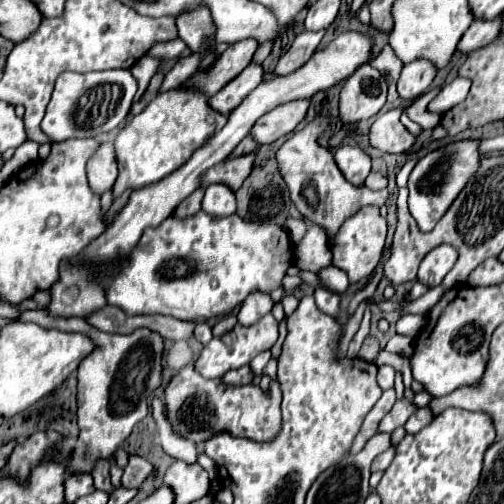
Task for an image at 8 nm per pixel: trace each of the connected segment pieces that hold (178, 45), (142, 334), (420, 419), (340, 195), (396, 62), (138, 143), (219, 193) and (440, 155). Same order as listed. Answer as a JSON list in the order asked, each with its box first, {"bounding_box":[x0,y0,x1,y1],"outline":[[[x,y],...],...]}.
[{"bounding_box":[147,38,185,62],"outline":[[[175,38],[169,42],[155,42],[147,50],[147,56],[153,56],[153,58],[159,58],[161,62],[165,62],[165,60],[179,58],[183,54],[183,50],[185,50],[185,42],[181,38]]]},{"bounding_box":[19,310,163,488],"outline":[[[21,310],[19,319],[35,322],[43,328],[57,328],[65,332],[81,332],[89,336],[95,350],[79,364],[77,384],[77,424],[79,440],[69,462],[71,472],[91,472],[99,458],[111,460],[113,488],[121,486],[123,470],[113,462],[113,452],[131,434],[133,426],[149,414],[149,398],[163,382],[163,340],[161,334],[137,328],[131,334],[105,334],[89,326],[85,318],[53,318],[45,310]]]},{"bounding_box":[405,406,433,434],"outline":[[[423,406],[423,408],[419,408],[419,410],[405,422],[405,430],[407,430],[407,434],[415,434],[415,432],[423,430],[431,420],[433,420],[431,408],[429,408],[429,406]]]},{"bounding_box":[277,116,389,236],"outline":[[[315,116],[301,130],[295,130],[277,150],[277,166],[291,192],[291,202],[297,206],[301,216],[321,224],[327,230],[327,236],[333,236],[343,224],[343,220],[353,216],[361,206],[367,204],[383,206],[387,202],[389,190],[373,192],[369,188],[355,188],[353,184],[345,182],[345,176],[341,174],[341,170],[333,160],[333,152],[321,148],[317,142],[321,132],[325,132],[329,124],[331,124],[331,116]]]},{"bounding_box":[369,46,403,104],"outline":[[[385,46],[385,48],[369,62],[369,64],[371,64],[373,68],[377,68],[377,70],[385,76],[385,80],[387,80],[387,84],[389,84],[389,96],[387,96],[387,102],[389,102],[389,104],[395,102],[395,100],[399,98],[395,84],[397,84],[397,80],[399,80],[403,62],[393,54],[391,46]]]},{"bounding_box":[113,90,227,198],"outline":[[[189,90],[161,92],[141,114],[131,118],[119,132],[115,154],[119,162],[119,178],[113,186],[113,196],[119,198],[125,190],[137,190],[163,180],[181,168],[203,142],[225,126],[227,118],[207,104],[207,96]]]},{"bounding_box":[203,184,235,218],"outline":[[[221,184],[209,186],[205,190],[203,210],[211,218],[225,218],[229,214],[235,214],[235,194],[227,186],[221,186]]]},{"bounding_box":[409,138,483,232],"outline":[[[479,138],[451,142],[443,148],[425,154],[415,164],[409,176],[409,210],[421,232],[433,230],[433,226],[441,220],[445,210],[449,210],[449,206],[457,198],[457,194],[465,188],[465,182],[469,182],[469,178],[477,172],[477,166],[481,164],[483,158],[479,144],[481,144]]]}]

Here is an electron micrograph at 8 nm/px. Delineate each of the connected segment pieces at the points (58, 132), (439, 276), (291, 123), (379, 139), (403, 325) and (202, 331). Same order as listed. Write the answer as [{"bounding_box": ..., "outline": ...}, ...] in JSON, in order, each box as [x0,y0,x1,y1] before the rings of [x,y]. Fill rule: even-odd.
[{"bounding_box":[41,68,137,142],"outline":[[[129,68],[87,72],[87,74],[65,72],[55,82],[55,90],[53,90],[51,102],[47,106],[45,118],[41,122],[41,130],[53,142],[61,142],[67,138],[81,138],[81,136],[89,138],[89,136],[99,136],[103,132],[109,132],[125,120],[135,92],[137,92],[137,80],[133,78]],[[77,104],[87,104],[87,130],[79,128],[77,122],[73,122],[73,116],[77,112]]]},{"bounding_box":[417,244,457,288],"outline":[[[441,244],[423,258],[417,278],[429,288],[439,286],[445,274],[455,266],[455,262],[457,262],[457,248],[449,244]]]},{"bounding_box":[249,100,309,146],"outline":[[[293,100],[287,104],[281,104],[273,108],[269,114],[261,116],[255,124],[253,130],[249,130],[249,136],[261,146],[261,144],[271,144],[295,130],[295,126],[303,120],[307,114],[309,100]]]},{"bounding_box":[369,108,415,152],"outline":[[[393,108],[385,114],[381,114],[369,130],[371,146],[379,148],[381,152],[387,150],[409,150],[415,142],[415,136],[399,122],[401,110]]]},{"bounding_box":[395,314,425,338],"outline":[[[403,314],[403,316],[397,320],[395,328],[397,328],[397,334],[415,338],[415,336],[421,332],[423,324],[425,324],[425,316],[421,316],[421,314]]]},{"bounding_box":[194,323,213,345],"outline":[[[197,323],[194,336],[203,345],[206,345],[213,338],[212,328],[207,323]]]}]

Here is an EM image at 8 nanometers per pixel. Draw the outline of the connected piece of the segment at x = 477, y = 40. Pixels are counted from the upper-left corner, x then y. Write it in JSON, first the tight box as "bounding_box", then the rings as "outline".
{"bounding_box":[457,18,501,52],"outline":[[[501,18],[495,20],[473,20],[467,32],[461,36],[457,50],[459,52],[473,52],[479,50],[481,46],[487,46],[499,36],[499,26]]]}

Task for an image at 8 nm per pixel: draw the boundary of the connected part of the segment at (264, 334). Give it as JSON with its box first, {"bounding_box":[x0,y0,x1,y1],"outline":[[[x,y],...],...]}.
{"bounding_box":[195,314,279,380],"outline":[[[267,314],[267,316],[261,318],[257,324],[247,326],[247,328],[237,324],[231,332],[219,336],[219,338],[213,338],[213,340],[201,350],[201,354],[199,354],[197,362],[195,362],[195,370],[197,370],[203,378],[209,378],[209,380],[223,378],[225,372],[249,364],[249,362],[253,360],[253,356],[257,356],[259,352],[271,350],[271,346],[277,342],[277,338],[279,338],[279,322],[273,318],[273,314]]]}

